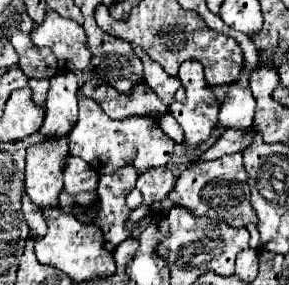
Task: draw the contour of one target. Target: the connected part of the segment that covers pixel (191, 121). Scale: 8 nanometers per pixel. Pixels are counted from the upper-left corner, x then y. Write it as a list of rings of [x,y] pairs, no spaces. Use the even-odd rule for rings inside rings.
[[[183,62],[181,70],[179,70],[179,80],[185,88],[185,100],[183,102],[173,102],[169,106],[171,114],[175,116],[175,120],[181,124],[183,132],[185,132],[185,144],[189,148],[197,148],[201,142],[209,140],[211,134],[219,128],[219,106],[221,102],[217,100],[217,96],[213,94],[213,90],[207,86],[205,78],[203,78],[203,66],[201,62]]]

